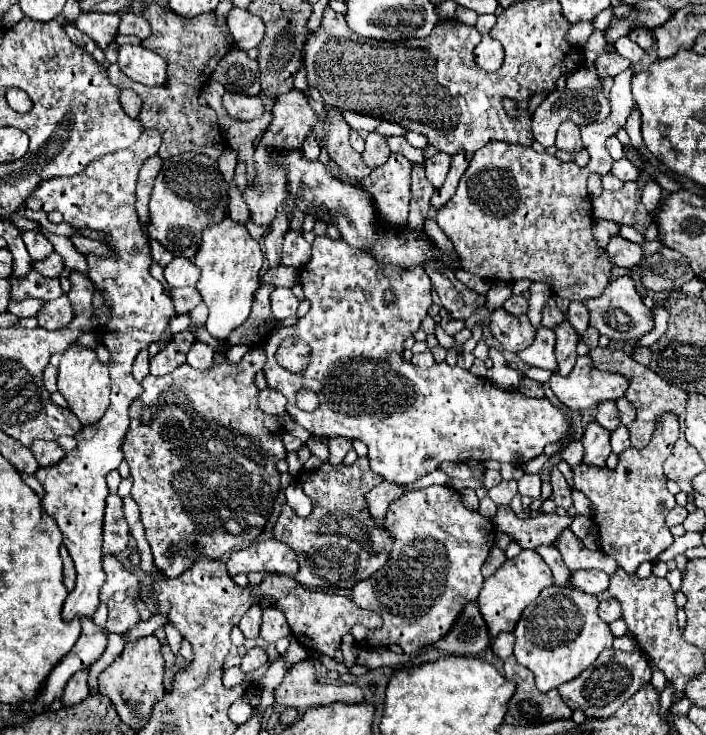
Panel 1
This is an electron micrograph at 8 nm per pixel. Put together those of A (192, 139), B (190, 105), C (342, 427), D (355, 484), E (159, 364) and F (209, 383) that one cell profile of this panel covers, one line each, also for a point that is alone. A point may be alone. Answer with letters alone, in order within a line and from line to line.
A B
C
D
E
F

